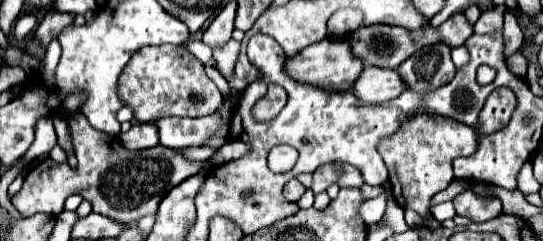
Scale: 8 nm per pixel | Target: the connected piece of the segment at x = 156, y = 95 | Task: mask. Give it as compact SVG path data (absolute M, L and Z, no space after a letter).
M146 46L136 52L120 76L120 98L132 106L138 122L156 122L164 116L200 118L214 114L222 104L222 94L204 72L204 64L186 46Z

